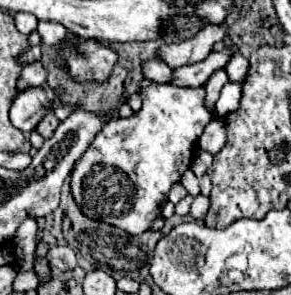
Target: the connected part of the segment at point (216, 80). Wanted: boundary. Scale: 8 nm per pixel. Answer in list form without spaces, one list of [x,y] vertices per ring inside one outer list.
[[[218,69],[210,79],[208,79],[208,83],[204,85],[204,89],[206,89],[206,107],[214,113],[214,103],[216,103],[216,99],[218,99],[218,95],[220,95],[220,91],[222,91],[222,87],[228,83],[228,75],[226,75],[226,71],[224,69]]]

